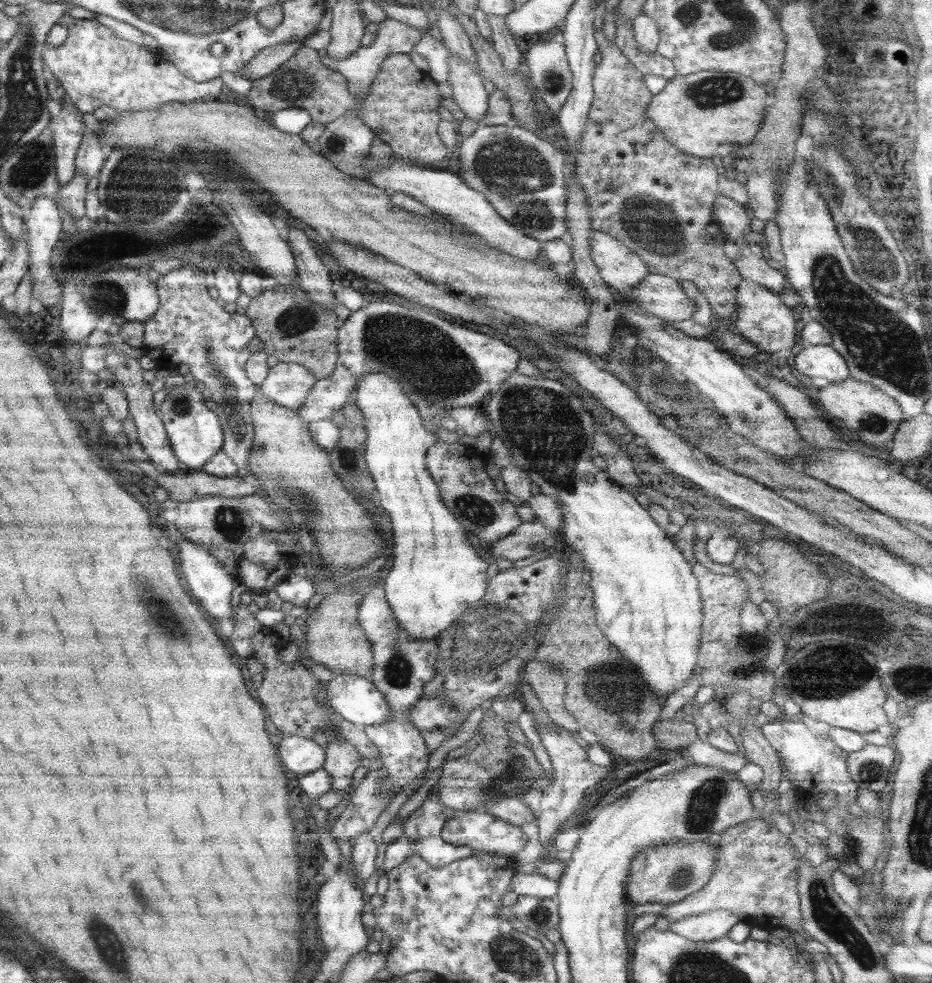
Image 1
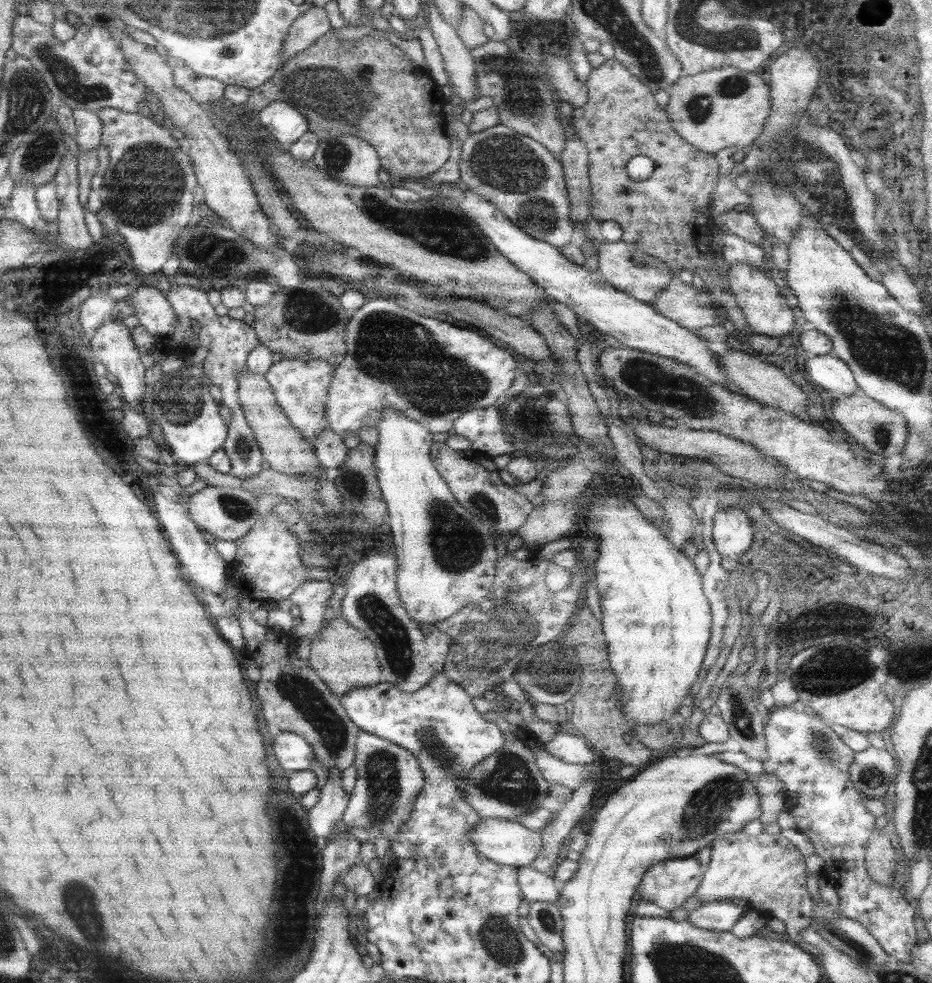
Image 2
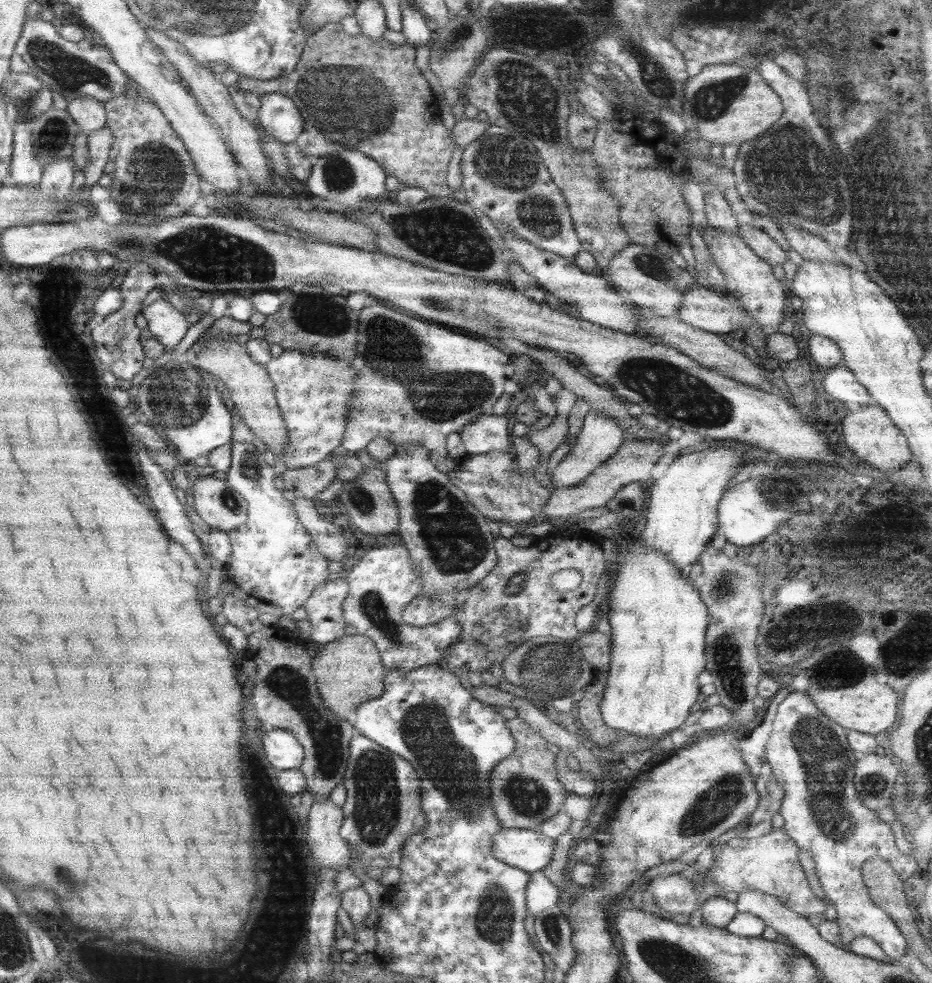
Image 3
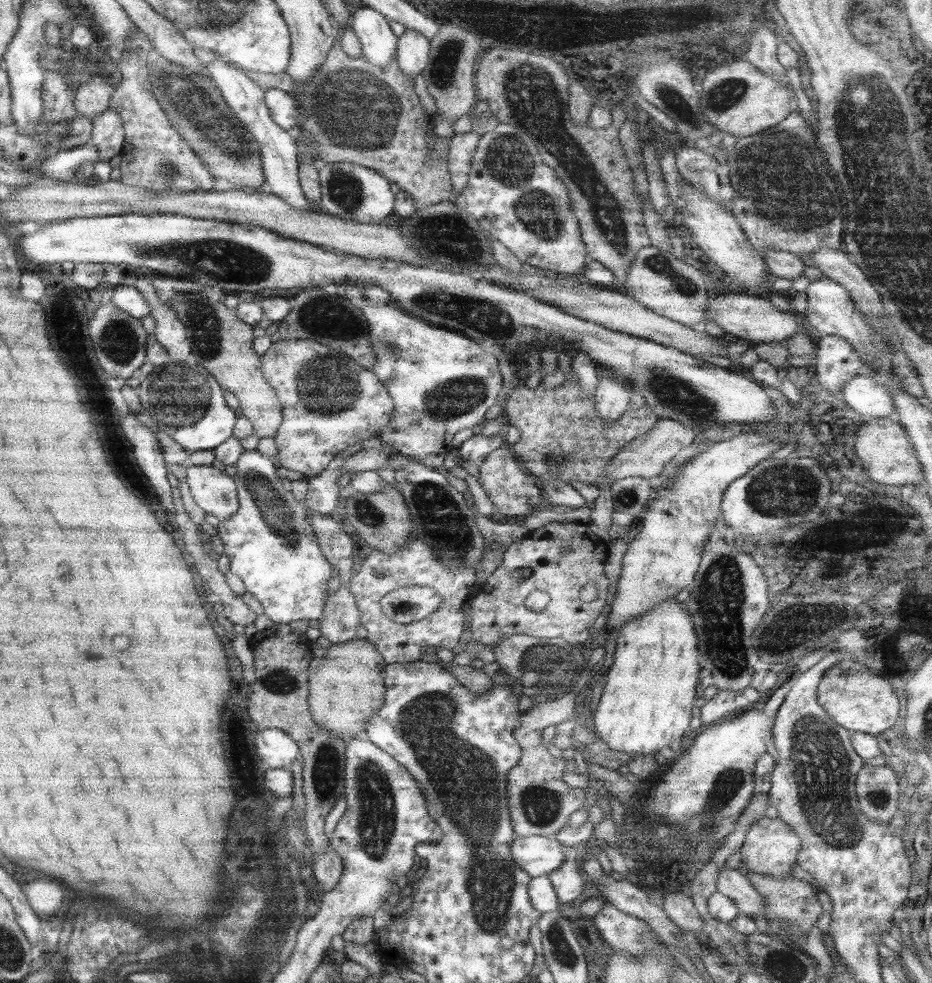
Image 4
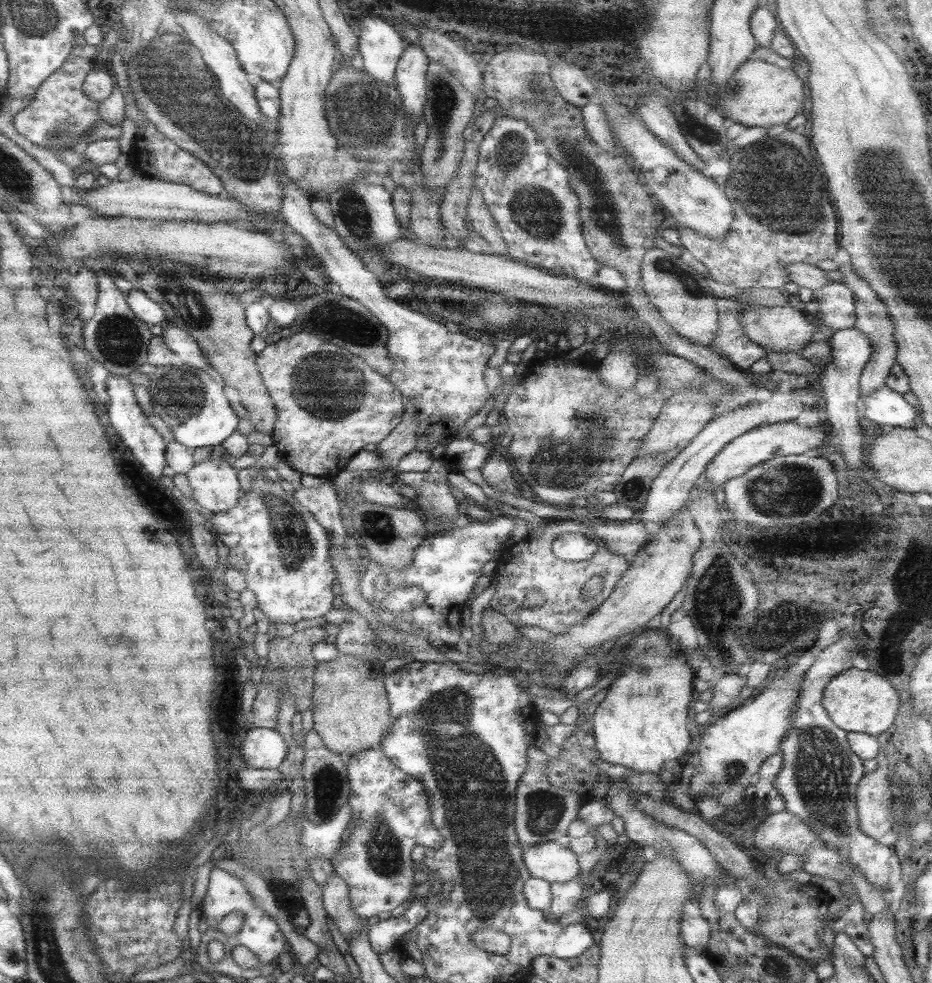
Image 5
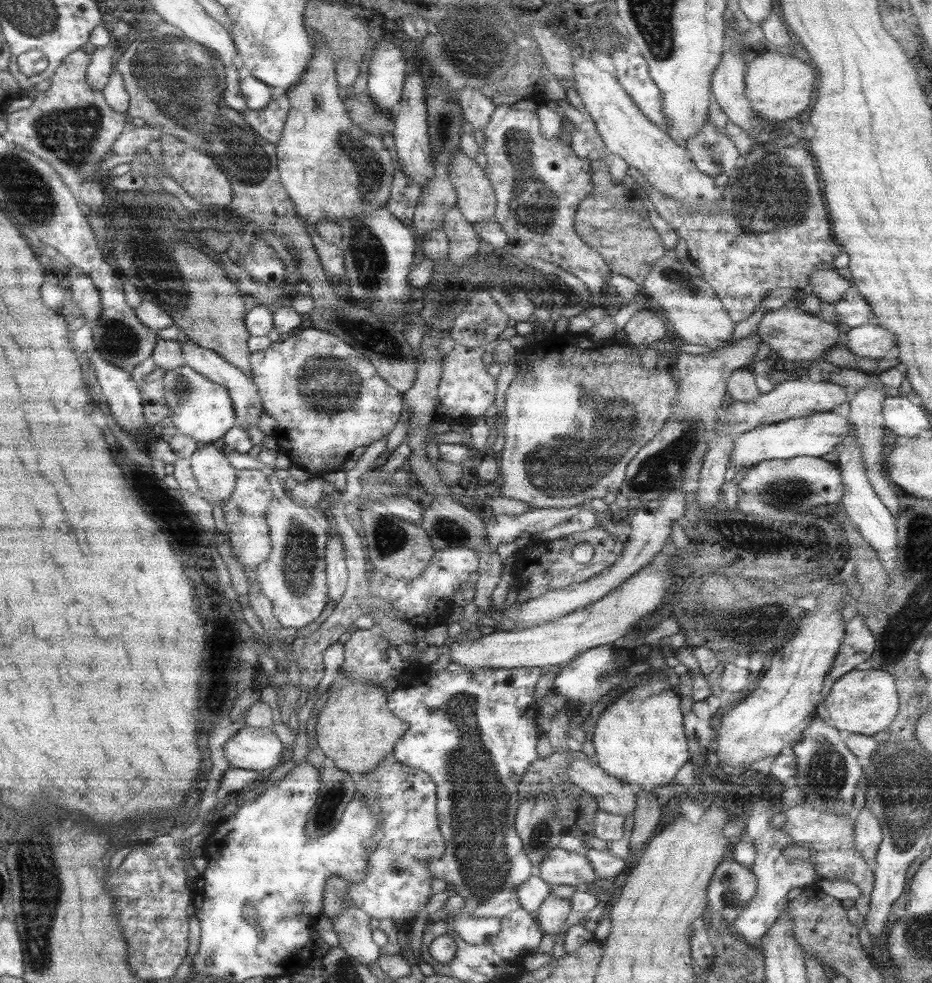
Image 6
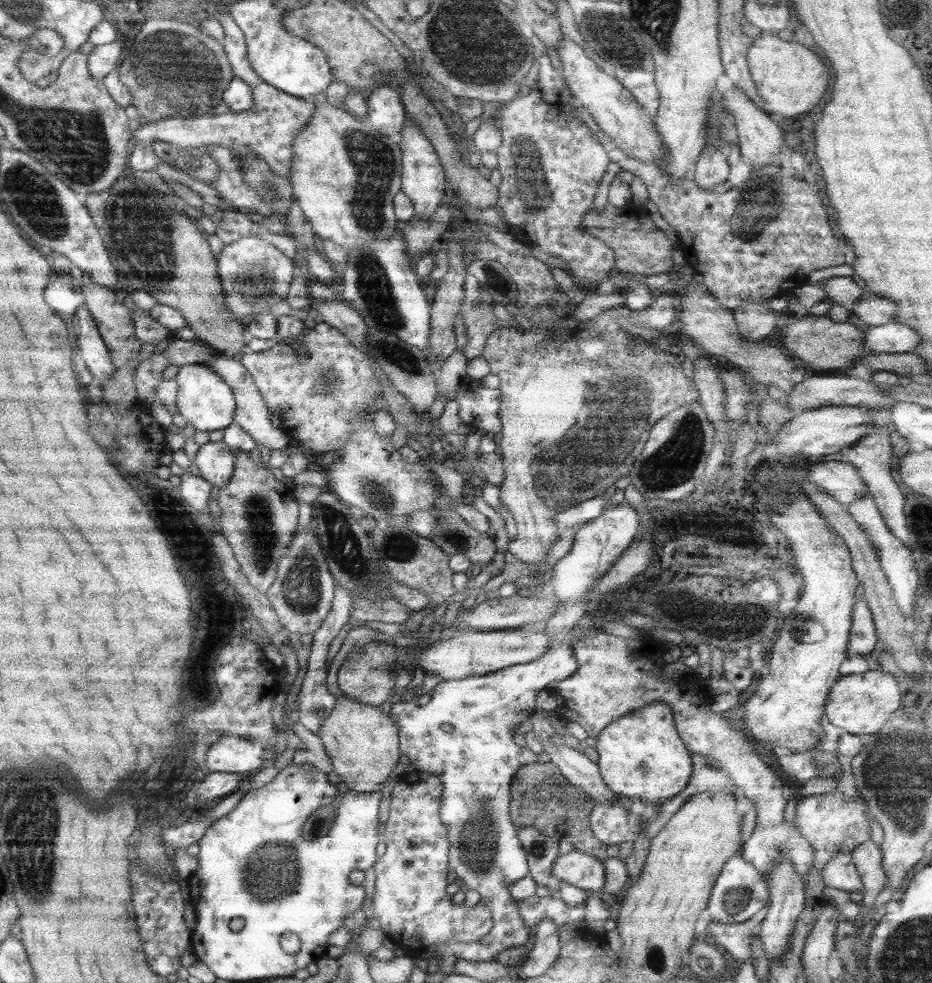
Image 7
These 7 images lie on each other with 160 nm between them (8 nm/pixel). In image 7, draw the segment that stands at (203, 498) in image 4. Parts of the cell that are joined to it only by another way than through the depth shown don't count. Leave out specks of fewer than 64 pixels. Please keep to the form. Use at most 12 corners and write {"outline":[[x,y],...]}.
{"outline":[[210,439],[191,462],[211,487],[221,488],[234,465],[231,448]]}

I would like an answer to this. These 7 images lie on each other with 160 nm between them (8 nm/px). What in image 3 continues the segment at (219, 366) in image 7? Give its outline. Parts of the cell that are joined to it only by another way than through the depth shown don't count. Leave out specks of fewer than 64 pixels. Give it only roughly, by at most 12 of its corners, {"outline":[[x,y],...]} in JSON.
{"outline":[[166,298],[140,310],[149,334],[173,349],[190,326]]}

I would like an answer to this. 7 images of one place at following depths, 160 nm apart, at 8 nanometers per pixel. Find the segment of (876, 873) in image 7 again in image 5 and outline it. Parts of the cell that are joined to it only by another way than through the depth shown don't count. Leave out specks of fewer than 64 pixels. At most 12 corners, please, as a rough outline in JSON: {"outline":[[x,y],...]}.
{"outline":[[889,770],[863,773],[854,793],[857,824],[878,840],[893,820]]}

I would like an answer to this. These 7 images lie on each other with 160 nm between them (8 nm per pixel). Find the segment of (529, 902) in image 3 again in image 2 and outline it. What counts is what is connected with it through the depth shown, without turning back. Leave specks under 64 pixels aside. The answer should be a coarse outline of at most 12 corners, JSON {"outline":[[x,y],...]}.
{"outline":[[519,867],[516,881],[525,902],[555,904],[550,875]]}

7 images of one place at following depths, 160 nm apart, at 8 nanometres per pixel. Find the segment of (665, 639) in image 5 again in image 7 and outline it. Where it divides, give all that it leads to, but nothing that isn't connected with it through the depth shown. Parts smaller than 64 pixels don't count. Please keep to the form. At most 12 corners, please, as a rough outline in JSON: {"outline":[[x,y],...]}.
{"outline":[[653,702],[595,738],[603,786],[661,805],[687,787],[691,754]]}

